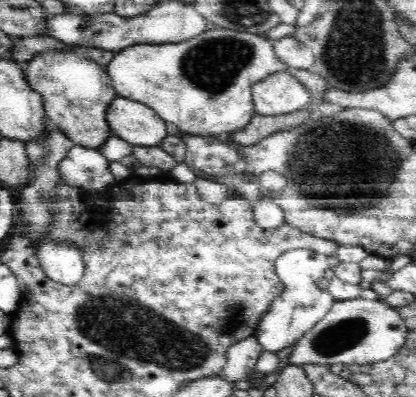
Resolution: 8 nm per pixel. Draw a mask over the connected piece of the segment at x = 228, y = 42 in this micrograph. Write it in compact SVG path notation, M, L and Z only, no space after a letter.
M224 27L204 30L197 36L174 43L136 44L115 53L114 59L105 67L112 78L112 86L118 96L138 100L151 107L168 126L183 134L192 136L216 137L225 133L232 134L248 125L256 114L252 87L268 75L287 71L300 81L315 97L329 89L328 82L320 74L307 69L288 67L278 59L272 40L253 34L229 30Z

